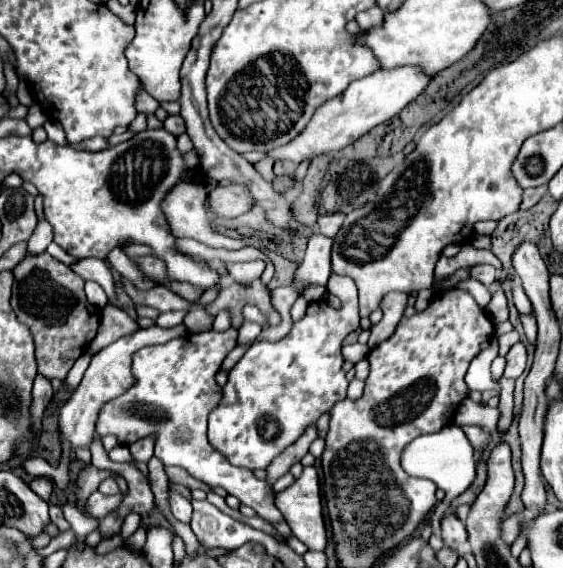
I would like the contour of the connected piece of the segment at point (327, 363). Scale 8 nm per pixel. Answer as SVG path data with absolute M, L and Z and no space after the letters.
M357 297L343 303L339 311L327 305L327 301L311 301L305 317L293 323L287 337L277 343L253 343L241 361L229 371L229 379L223 387L223 397L217 409L209 415L209 441L227 455L227 459L245 469L267 469L269 463L287 449L311 423L315 423L325 411L329 411L337 401L345 399L347 379L341 369L341 343L347 333L359 327Z

